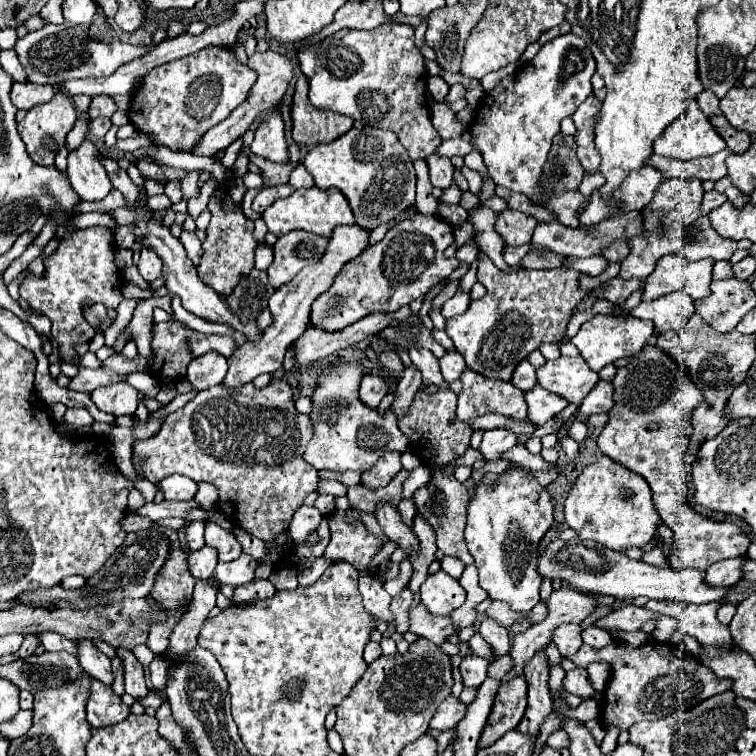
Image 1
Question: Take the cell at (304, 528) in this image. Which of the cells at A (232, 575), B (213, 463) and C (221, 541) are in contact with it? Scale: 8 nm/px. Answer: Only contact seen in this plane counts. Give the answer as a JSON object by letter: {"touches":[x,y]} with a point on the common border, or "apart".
{"A":"apart","B":{"touches":[292,516]},"C":"apart"}

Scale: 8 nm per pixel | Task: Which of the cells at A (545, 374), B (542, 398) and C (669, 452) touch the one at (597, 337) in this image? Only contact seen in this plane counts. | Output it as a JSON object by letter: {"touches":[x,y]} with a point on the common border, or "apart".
{"A":{"touches":[587,365]},"B":"apart","C":{"touches":[639,353]}}

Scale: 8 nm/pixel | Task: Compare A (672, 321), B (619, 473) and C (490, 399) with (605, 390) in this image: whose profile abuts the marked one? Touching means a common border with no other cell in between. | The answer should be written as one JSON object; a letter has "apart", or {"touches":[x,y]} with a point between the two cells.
{"A":"apart","B":"apart","C":"apart"}

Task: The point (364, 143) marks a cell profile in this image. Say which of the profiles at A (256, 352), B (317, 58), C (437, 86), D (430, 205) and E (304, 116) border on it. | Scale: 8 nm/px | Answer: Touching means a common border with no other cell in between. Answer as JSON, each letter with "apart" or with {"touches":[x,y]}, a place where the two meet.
{"A":{"touches":[361,227]},"B":{"touches":[397,138]},"C":"apart","D":{"touches":[415,183]},"E":{"touches":[333,139]}}

